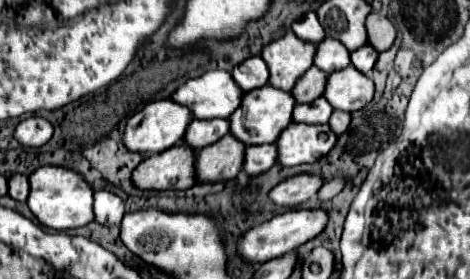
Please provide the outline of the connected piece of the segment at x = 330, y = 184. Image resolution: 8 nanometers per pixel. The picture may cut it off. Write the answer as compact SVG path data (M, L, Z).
M334 177L332 181L326 181L326 183L322 185L322 189L318 191L318 197L320 197L322 201L328 201L328 199L332 199L334 195L338 195L338 193L344 189L344 185L346 185L346 177Z

